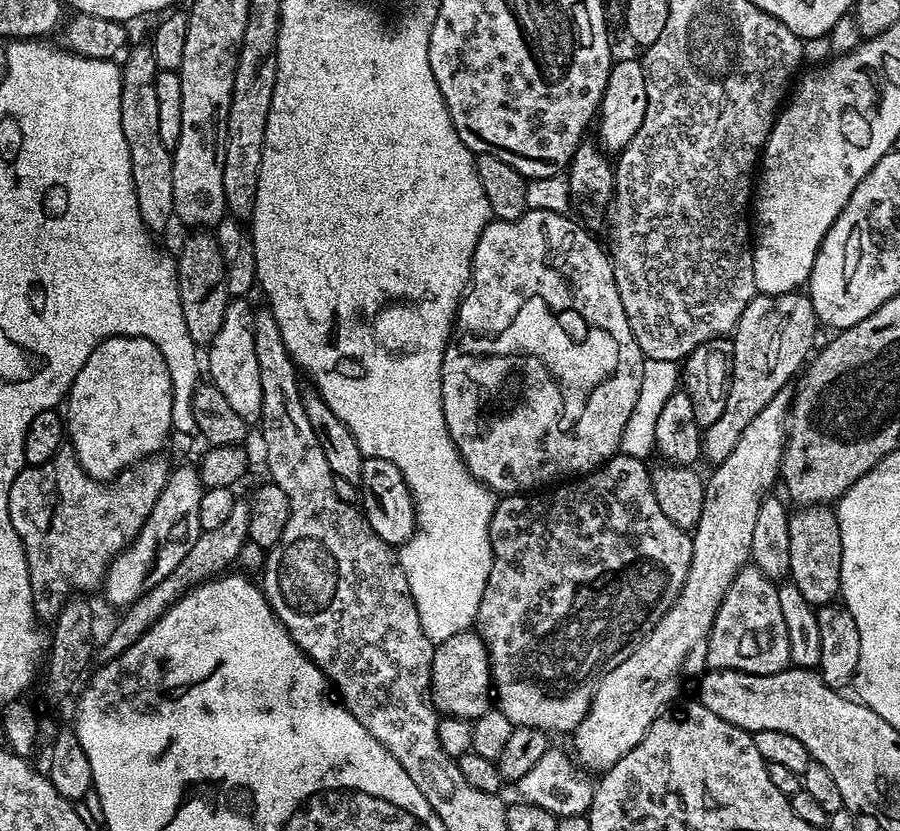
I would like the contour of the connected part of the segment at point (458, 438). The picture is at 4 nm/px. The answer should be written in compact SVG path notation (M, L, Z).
M529 210L517 220L493 219L492 223L486 226L482 238L478 238L478 246L472 259L472 278L460 302L460 309L456 311L452 337L444 351L442 406L450 438L459 450L460 457L464 459L468 473L497 494L528 494L539 489L543 480L559 481L561 478L595 472L601 464L619 453L622 432L641 389L642 368L646 357L630 330L630 322L626 318L626 310L618 294L609 253L605 245L603 248L592 237L595 235L586 230L583 223L575 224L570 217L571 215L563 212Z

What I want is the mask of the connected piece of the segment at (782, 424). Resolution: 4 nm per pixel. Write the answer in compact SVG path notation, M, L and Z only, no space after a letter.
M785 390L776 395L775 398L768 403L766 410L762 410L762 414L758 414L758 418L754 418L754 422L750 422L750 426L746 426L746 430L742 430L742 438L738 438L738 446L734 446L734 450L730 450L730 458L726 458L720 464L715 465L711 469L712 477L707 477L704 486L704 501L702 502L702 514L698 518L696 527L691 533L692 537L692 557L690 558L690 570L686 574L686 582L682 586L682 590L678 594L678 598L670 606L670 610L666 612L658 622L658 626L654 626L654 630L649 636L641 642L638 650L634 650L634 654L630 654L630 658L626 658L626 662L622 662L622 666L614 666L614 670L610 670L610 674L606 674L596 683L594 691L590 696L590 703L585 711L584 716L580 719L580 723L575 725L574 732L576 737L573 738L572 744L576 747L574 751L575 759L584 768L589 768L595 774L602 774L610 766L614 766L614 762L618 762L618 758L622 758L626 754L630 754L630 750L634 750L634 746L638 746L638 742L642 742L642 738L650 730L650 726L656 719L660 717L660 713L665 711L669 706L675 705L676 700L680 696L680 691L684 688L684 683L687 680L695 681L697 677L705 671L708 652L708 636L711 633L711 628L714 626L714 618L718 614L718 606L723 602L726 590L732 588L734 578L745 568L749 563L752 551L750 550L750 542L754 542L754 525L758 519L758 506L762 504L765 496L773 491L772 488L781 479L780 464L784 460L784 441L786 439L786 425L790 415L790 405L792 403L793 393Z

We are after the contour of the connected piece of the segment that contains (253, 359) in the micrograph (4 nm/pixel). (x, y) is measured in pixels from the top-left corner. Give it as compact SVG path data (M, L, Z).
M244 298L229 299L226 306L225 318L222 321L222 326L219 327L217 336L212 340L206 348L208 360L206 356L206 372L210 377L211 383L221 391L226 401L229 402L231 408L237 414L242 414L242 418L249 422L259 421L260 411L262 410L262 378L258 370L258 354L254 352L254 318L256 312L254 308L248 305L249 301Z

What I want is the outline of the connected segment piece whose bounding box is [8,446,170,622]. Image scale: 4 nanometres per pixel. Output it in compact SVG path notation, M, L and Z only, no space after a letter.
M65 446L59 452L41 464L24 467L14 478L10 486L10 522L18 534L24 547L30 586L32 587L32 601L37 617L41 621L55 621L62 606L73 594L89 594L101 587L104 576L108 572L112 560L129 542L142 530L150 510L154 510L154 502L158 502L158 494L168 481L170 464L163 460L163 455L149 456L146 460L139 460L124 469L115 480L105 482L95 480L82 470L75 452Z

